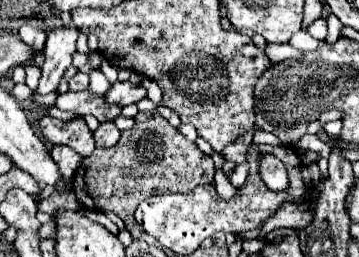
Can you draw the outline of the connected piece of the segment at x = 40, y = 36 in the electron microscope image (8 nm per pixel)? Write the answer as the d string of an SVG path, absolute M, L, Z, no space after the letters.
M23 25L23 27L19 27L19 37L21 37L23 43L29 45L31 49L41 51L43 45L45 45L45 37L47 37L47 33L45 33L45 29L31 27L31 25Z

